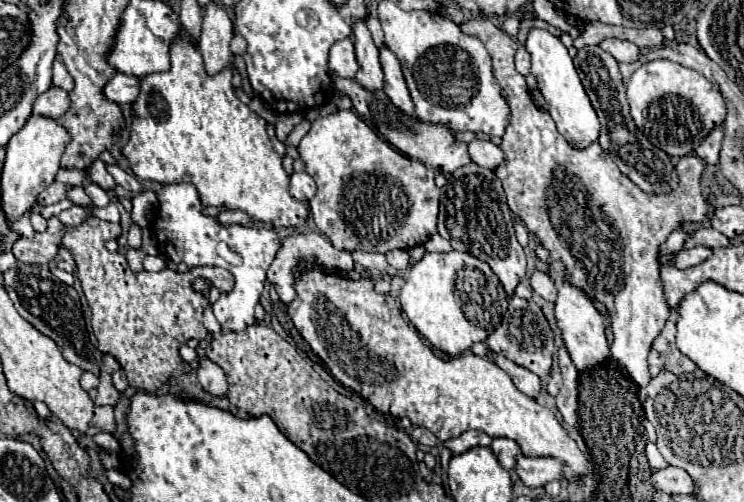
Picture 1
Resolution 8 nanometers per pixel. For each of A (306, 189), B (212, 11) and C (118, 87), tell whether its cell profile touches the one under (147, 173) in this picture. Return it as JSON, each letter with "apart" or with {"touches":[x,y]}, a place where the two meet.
{"A":{"touches":[292,194]},"B":{"touches":[204,65]},"C":{"touches":[139,91]}}

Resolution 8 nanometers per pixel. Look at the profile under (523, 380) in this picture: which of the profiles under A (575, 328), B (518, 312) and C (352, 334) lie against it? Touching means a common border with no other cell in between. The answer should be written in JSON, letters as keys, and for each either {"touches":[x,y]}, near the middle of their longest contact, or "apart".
{"A":"apart","B":{"touches":[516,363]},"C":{"touches":[511,379]}}

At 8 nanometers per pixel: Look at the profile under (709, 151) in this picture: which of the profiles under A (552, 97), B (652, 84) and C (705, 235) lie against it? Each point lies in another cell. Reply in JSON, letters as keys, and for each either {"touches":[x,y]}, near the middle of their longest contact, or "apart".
{"A":"apart","B":{"touches":[706,136]},"C":"apart"}

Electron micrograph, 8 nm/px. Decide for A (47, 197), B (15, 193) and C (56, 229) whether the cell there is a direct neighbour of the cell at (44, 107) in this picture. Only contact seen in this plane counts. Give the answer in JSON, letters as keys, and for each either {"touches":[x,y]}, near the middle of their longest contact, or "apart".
{"A":"apart","B":{"touches":[45,116]},"C":"apart"}

